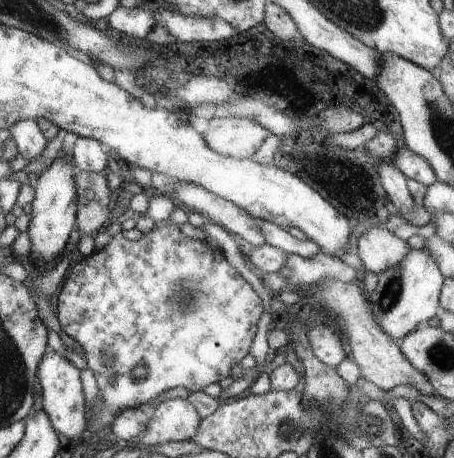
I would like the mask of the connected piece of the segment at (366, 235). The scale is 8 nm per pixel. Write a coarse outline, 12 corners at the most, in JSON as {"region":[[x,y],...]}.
{"region":[[380,225],[357,240],[365,270],[380,276],[409,244]]}

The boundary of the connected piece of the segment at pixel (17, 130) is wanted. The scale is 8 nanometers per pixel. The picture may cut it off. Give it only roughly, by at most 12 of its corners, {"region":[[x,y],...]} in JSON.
{"region":[[19,120],[9,131],[19,154],[37,158],[50,142],[38,122]]}

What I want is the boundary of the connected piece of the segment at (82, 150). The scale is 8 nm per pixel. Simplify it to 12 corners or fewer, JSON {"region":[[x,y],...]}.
{"region":[[78,137],[72,155],[79,171],[108,170],[108,149]]}

